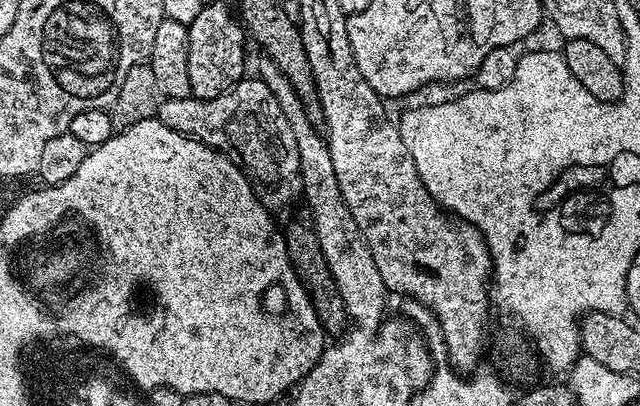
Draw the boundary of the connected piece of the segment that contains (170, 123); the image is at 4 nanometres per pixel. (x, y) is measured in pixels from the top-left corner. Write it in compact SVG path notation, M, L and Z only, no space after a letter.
M251 76L246 80L236 81L230 88L224 90L221 96L210 98L204 102L200 98L179 97L183 96L167 96L159 103L157 117L161 124L165 124L165 128L182 130L190 137L203 142L206 146L211 146L238 164L243 175L251 182L251 189L264 210L268 212L283 210L290 202L300 201L303 193L303 181L297 156L297 144L293 140L289 120L285 120L285 112L281 112L281 104L277 104L273 92L269 92L269 88L264 82Z

